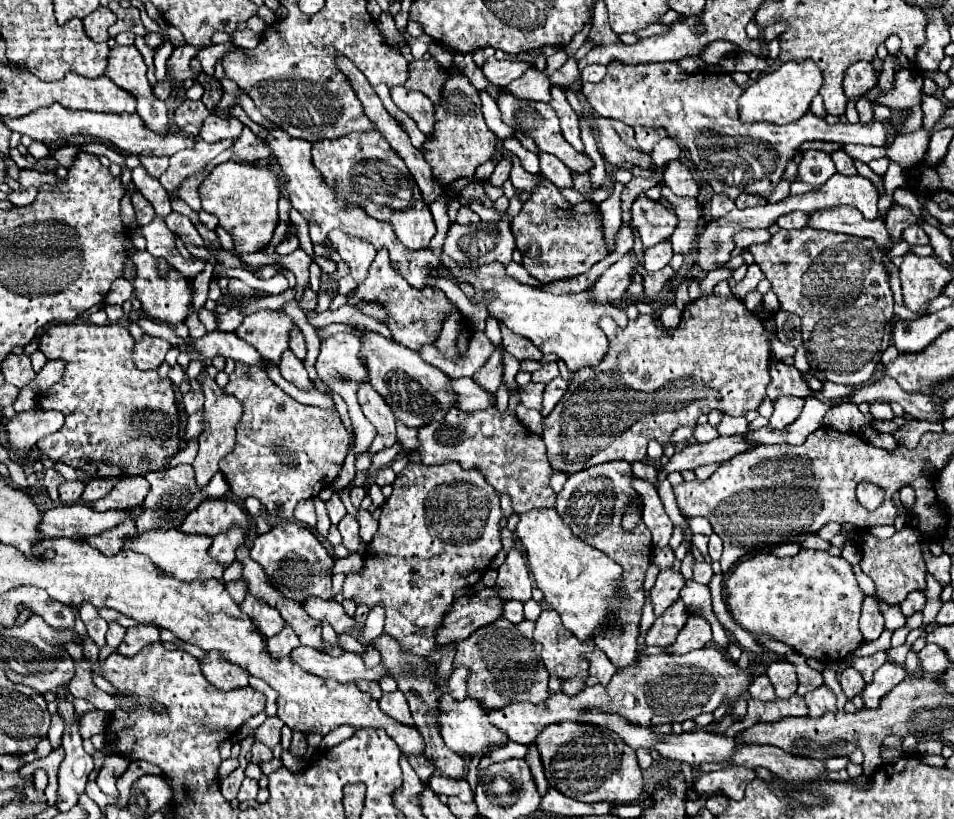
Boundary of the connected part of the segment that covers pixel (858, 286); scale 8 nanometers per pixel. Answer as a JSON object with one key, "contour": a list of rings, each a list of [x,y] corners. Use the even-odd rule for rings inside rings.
{"contour":[[[814,228],[780,230],[768,244],[758,244],[756,248],[750,248],[750,252],[754,262],[772,282],[772,290],[778,294],[780,308],[802,318],[802,338],[808,362],[822,370],[826,378],[836,384],[854,388],[870,382],[878,370],[882,352],[892,340],[894,298],[888,286],[888,272],[882,264],[882,258],[888,258],[888,252],[880,252],[872,240],[856,240],[856,236],[834,232],[820,236],[820,230]]]}

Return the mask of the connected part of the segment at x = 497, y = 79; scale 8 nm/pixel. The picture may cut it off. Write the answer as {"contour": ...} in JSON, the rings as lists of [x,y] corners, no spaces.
{"contour":[[[508,56],[504,60],[496,60],[496,58],[488,58],[482,66],[482,72],[484,76],[496,84],[496,86],[506,86],[510,84],[512,80],[520,78],[528,68],[532,68],[532,62],[530,58],[522,58],[522,56]]]}

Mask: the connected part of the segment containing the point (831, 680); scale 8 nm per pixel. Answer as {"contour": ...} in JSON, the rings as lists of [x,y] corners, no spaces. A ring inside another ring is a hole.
{"contour":[[[825,667],[822,671],[822,675],[824,678],[824,684],[827,685],[836,695],[836,705],[838,711],[844,711],[844,707],[846,702],[848,702],[848,698],[846,698],[846,695],[844,694],[840,683],[837,679],[836,671]]]}

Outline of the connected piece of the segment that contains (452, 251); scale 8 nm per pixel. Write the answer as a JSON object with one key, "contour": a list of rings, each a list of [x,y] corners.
{"contour":[[[508,216],[490,224],[466,224],[466,226],[452,224],[444,240],[444,252],[462,266],[482,266],[488,262],[510,264],[514,250],[516,250],[516,240],[514,240]]]}

